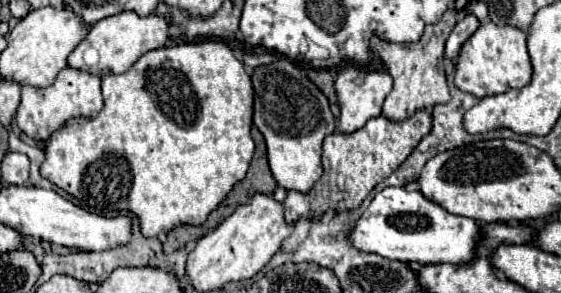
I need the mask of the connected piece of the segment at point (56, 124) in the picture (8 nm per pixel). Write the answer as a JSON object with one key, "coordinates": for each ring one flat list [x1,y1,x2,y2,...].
{"coordinates":[[64,68,52,86,46,86,46,88,22,86,22,102,16,112,16,124,30,138,48,140,52,132,56,132,66,120,74,116,90,118,100,110,102,110,100,76,94,76,90,72,82,72,76,68]]}

